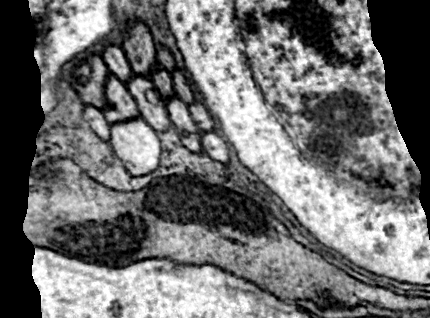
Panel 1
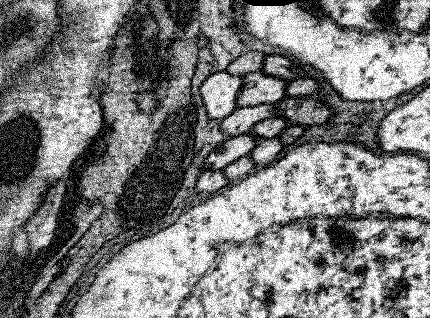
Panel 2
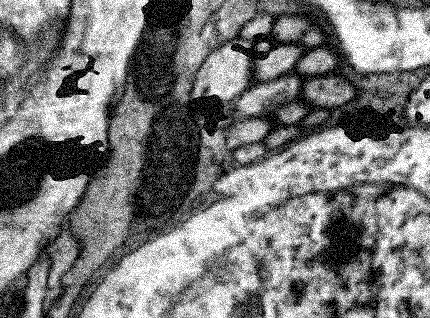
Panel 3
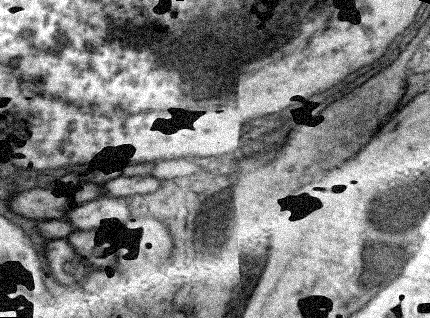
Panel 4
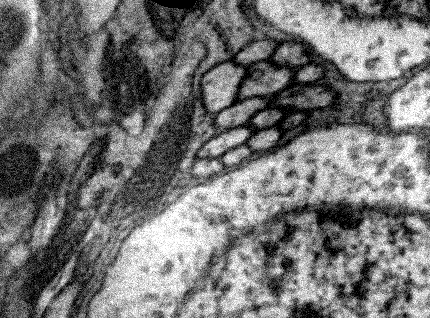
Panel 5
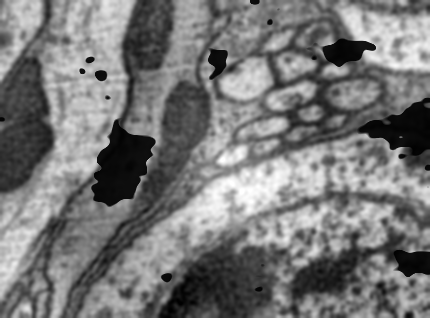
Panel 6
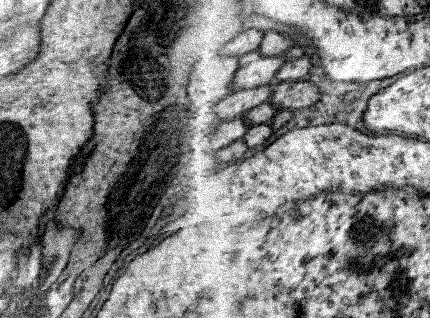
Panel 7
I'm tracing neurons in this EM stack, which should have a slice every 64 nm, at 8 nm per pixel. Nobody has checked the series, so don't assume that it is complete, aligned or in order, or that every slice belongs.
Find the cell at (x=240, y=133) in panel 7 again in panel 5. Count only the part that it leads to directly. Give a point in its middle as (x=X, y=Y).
(x=231, y=139)

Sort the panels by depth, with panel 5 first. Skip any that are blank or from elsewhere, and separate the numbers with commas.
5, 2, 7, 3, 1, 6, 4

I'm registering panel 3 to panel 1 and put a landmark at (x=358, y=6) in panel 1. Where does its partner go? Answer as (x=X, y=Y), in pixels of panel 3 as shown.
(x=338, y=302)

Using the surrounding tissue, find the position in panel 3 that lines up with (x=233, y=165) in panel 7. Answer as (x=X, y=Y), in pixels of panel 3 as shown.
(x=244, y=169)

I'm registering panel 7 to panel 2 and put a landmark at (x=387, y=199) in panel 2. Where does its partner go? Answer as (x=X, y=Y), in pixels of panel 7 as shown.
(x=408, y=177)

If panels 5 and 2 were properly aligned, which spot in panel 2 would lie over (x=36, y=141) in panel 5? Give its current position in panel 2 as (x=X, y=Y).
(x=37, y=116)

